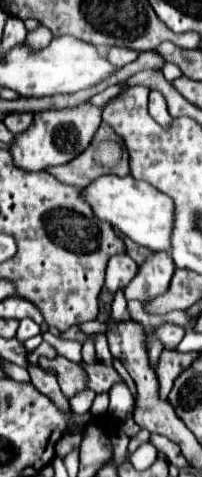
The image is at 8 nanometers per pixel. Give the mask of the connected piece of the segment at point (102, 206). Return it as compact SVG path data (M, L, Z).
M104 175L84 189L84 199L92 205L98 219L112 223L138 245L152 251L170 251L174 231L174 201L158 189L150 187L146 181L138 181L134 177Z

